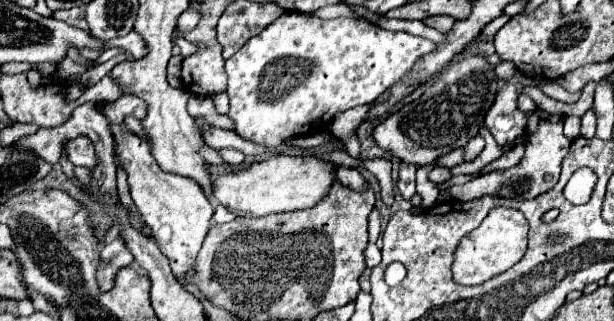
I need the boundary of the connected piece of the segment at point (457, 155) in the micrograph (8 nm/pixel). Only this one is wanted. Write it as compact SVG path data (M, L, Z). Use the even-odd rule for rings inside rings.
M463 148L455 149L453 152L445 154L443 158L439 158L439 164L441 164L441 166L449 166L449 168L453 168L453 166L457 166L457 164L461 164L461 162L463 162L463 155Z

